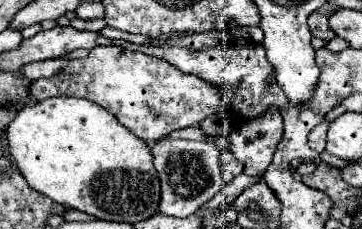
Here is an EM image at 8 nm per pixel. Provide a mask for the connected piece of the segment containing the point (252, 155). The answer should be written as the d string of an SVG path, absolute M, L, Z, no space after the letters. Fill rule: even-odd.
M273 107L263 117L243 123L231 133L231 151L245 165L247 175L261 175L273 159L275 147L283 135L283 121Z

